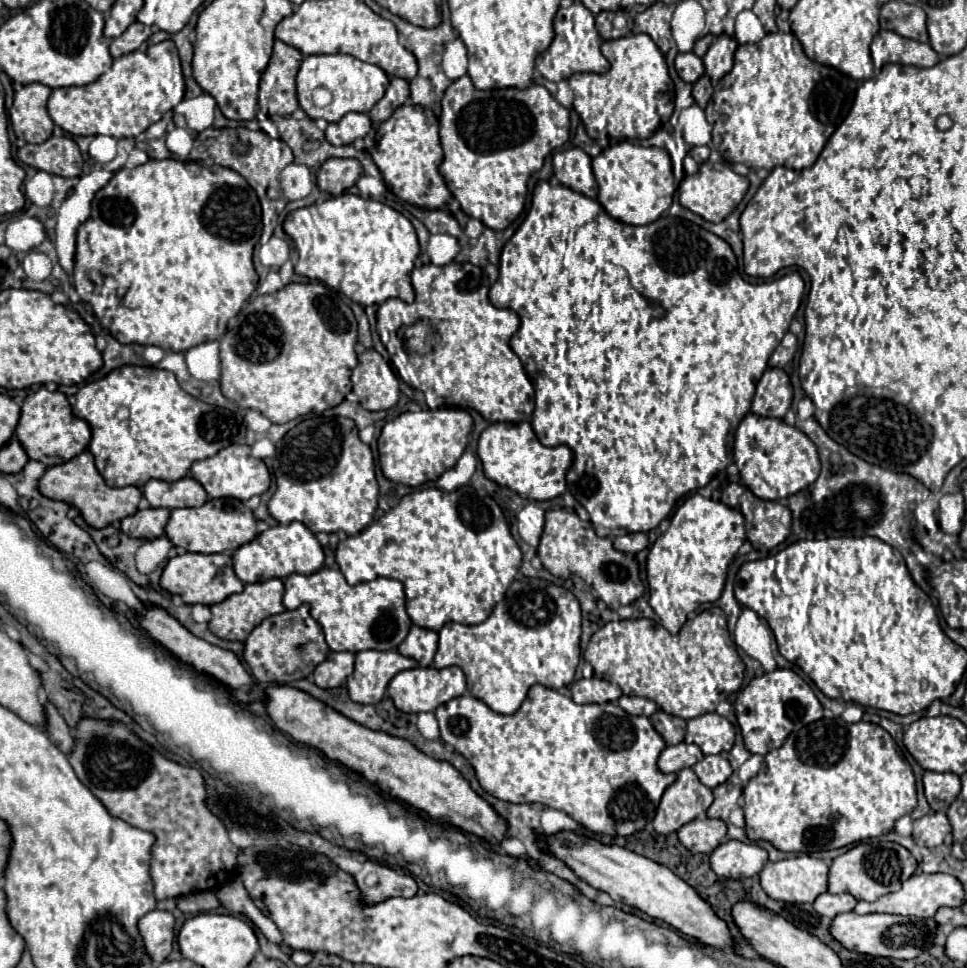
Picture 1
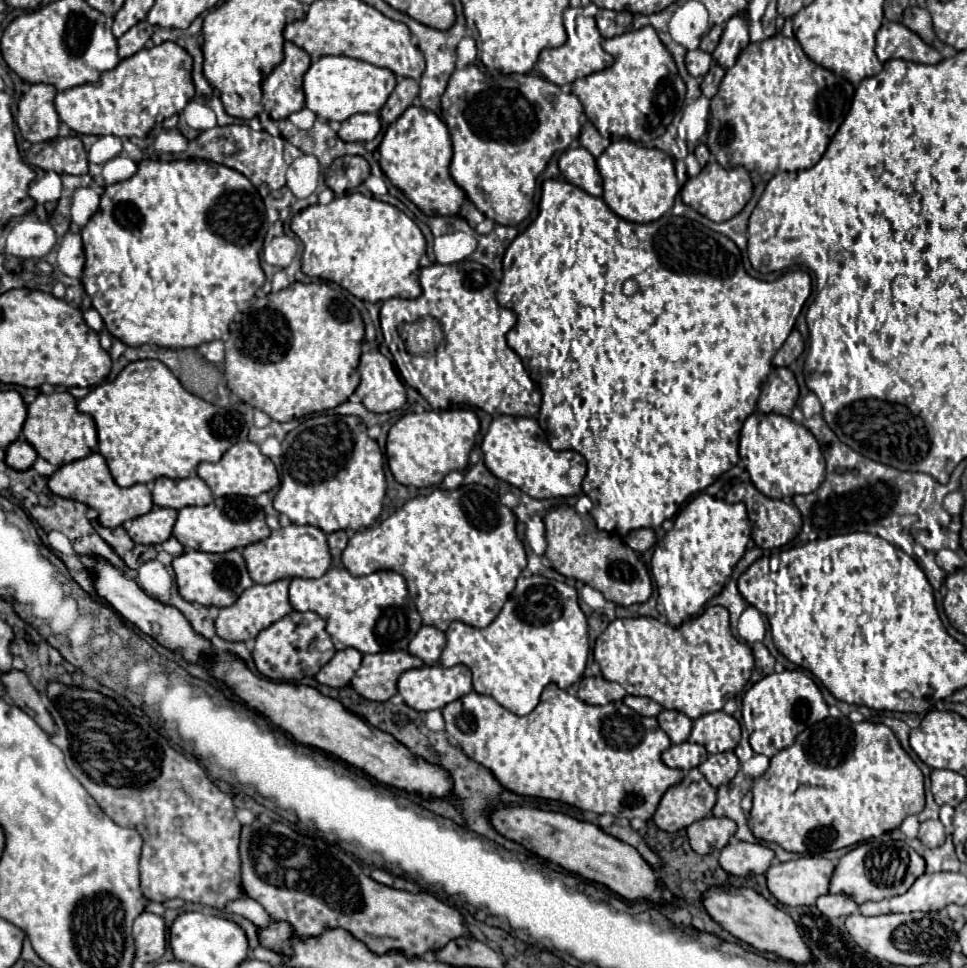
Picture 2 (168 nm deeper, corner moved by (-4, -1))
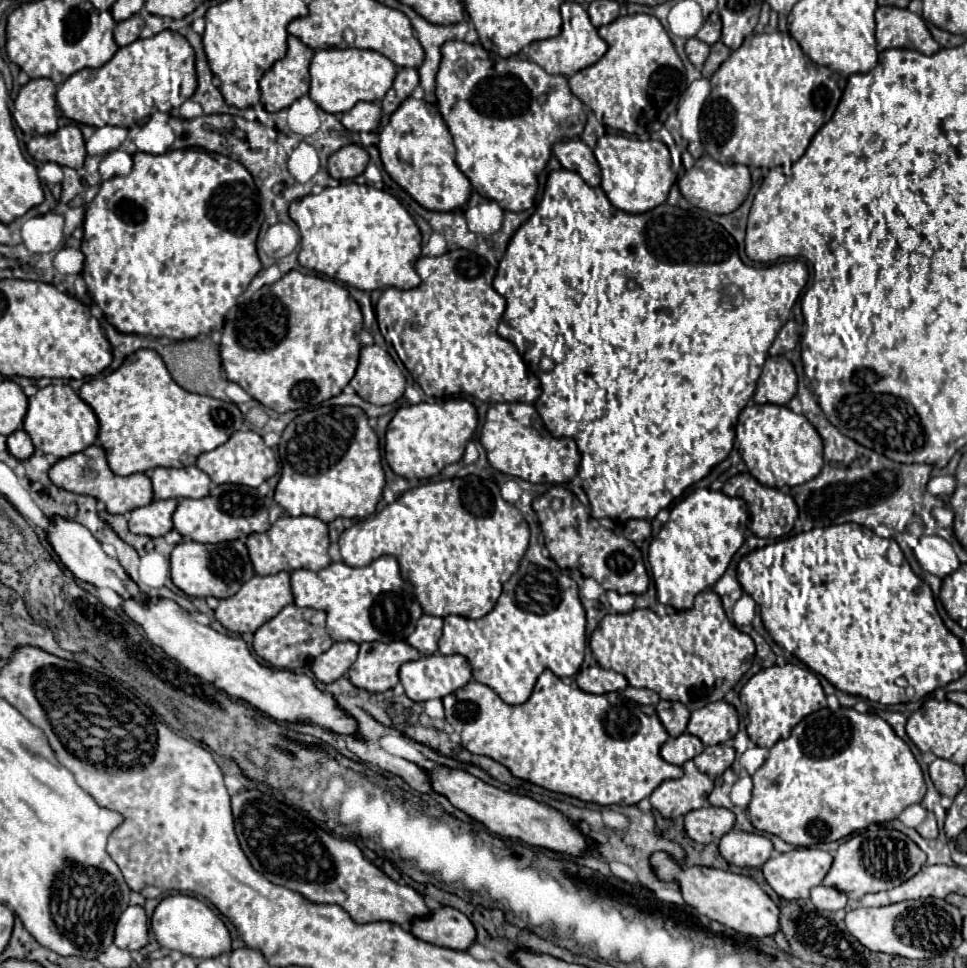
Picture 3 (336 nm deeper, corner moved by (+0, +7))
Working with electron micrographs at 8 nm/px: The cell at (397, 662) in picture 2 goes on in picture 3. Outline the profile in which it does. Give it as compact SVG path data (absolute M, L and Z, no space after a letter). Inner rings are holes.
M405 641L361 643L359 657L351 665L347 675L355 687L383 693L399 683L399 667L419 657L419 651Z

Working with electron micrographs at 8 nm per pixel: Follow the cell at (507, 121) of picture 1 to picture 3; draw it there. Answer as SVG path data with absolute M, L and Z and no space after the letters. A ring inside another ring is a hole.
M445 41L441 45L441 65L437 71L437 105L453 135L457 149L455 161L471 179L479 195L497 201L505 211L525 211L533 207L537 193L537 177L545 169L551 147L557 141L577 139L585 127L583 103L571 93L567 77L549 75L529 59L499 57L479 43Z

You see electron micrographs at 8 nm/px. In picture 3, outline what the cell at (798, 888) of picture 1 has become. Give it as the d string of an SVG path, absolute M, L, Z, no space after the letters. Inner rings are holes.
M799 847L799 849L793 849L789 853L779 853L777 857L769 859L763 865L763 875L765 875L765 881L773 887L773 891L779 897L783 897L783 899L807 899L811 887L819 885L823 881L823 877L827 875L831 861L833 861L833 857L827 851Z

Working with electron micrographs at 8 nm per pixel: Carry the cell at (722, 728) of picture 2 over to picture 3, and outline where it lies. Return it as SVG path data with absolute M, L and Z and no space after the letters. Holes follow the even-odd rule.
M709 703L691 713L687 733L699 737L705 745L719 745L733 739L739 731L739 717L731 703Z

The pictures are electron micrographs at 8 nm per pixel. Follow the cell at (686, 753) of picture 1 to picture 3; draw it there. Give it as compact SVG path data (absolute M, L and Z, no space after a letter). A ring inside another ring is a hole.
M683 733L679 737L671 737L663 749L661 749L661 757L667 761L667 763L673 763L673 765L683 765L685 761L693 759L695 755L699 755L701 751L705 749L705 745L701 743L699 737L691 735L691 733Z

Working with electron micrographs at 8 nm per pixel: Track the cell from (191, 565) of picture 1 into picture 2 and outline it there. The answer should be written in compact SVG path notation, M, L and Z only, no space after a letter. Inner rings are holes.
M237 549L227 553L203 553L203 551L185 551L183 555L173 559L173 571L177 579L179 595L185 601L199 603L199 605L215 605L215 607L227 607L233 605L239 595L253 585L245 561Z

